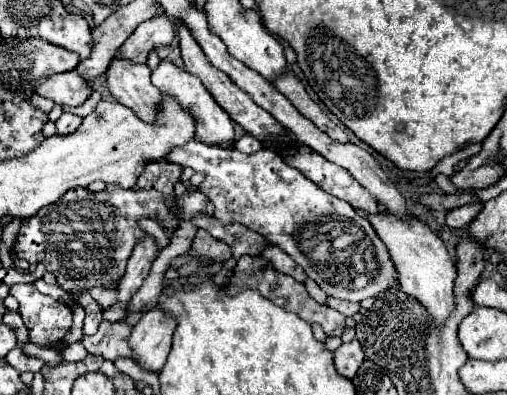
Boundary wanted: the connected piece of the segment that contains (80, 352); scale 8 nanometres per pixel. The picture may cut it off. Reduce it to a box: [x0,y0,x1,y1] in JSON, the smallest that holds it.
[62,342,88,362]

